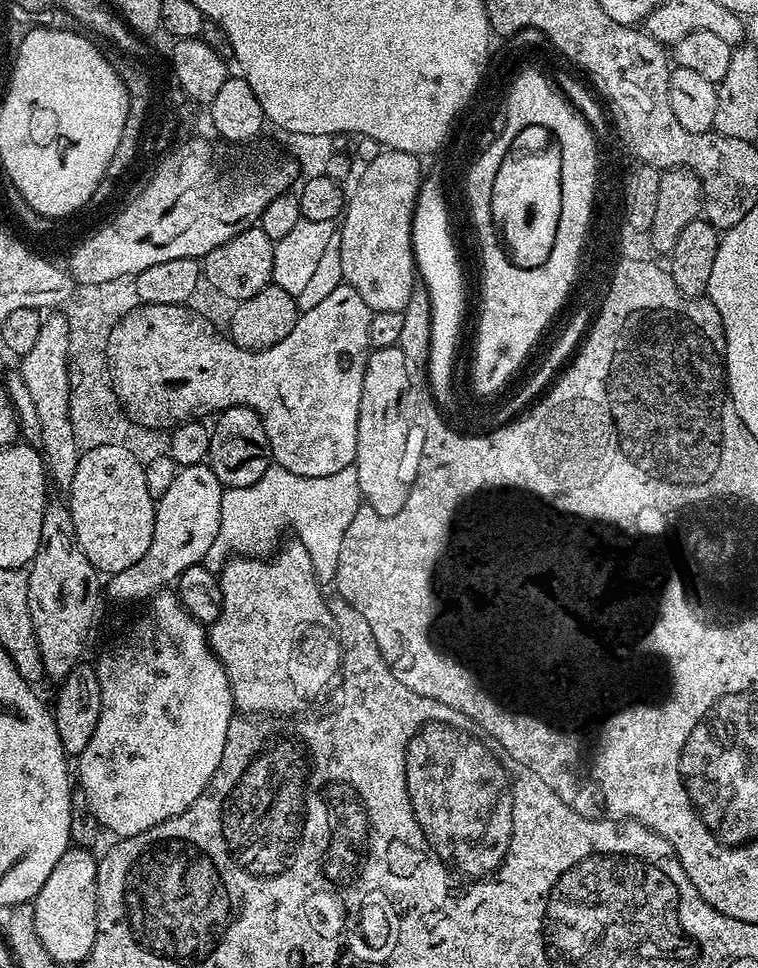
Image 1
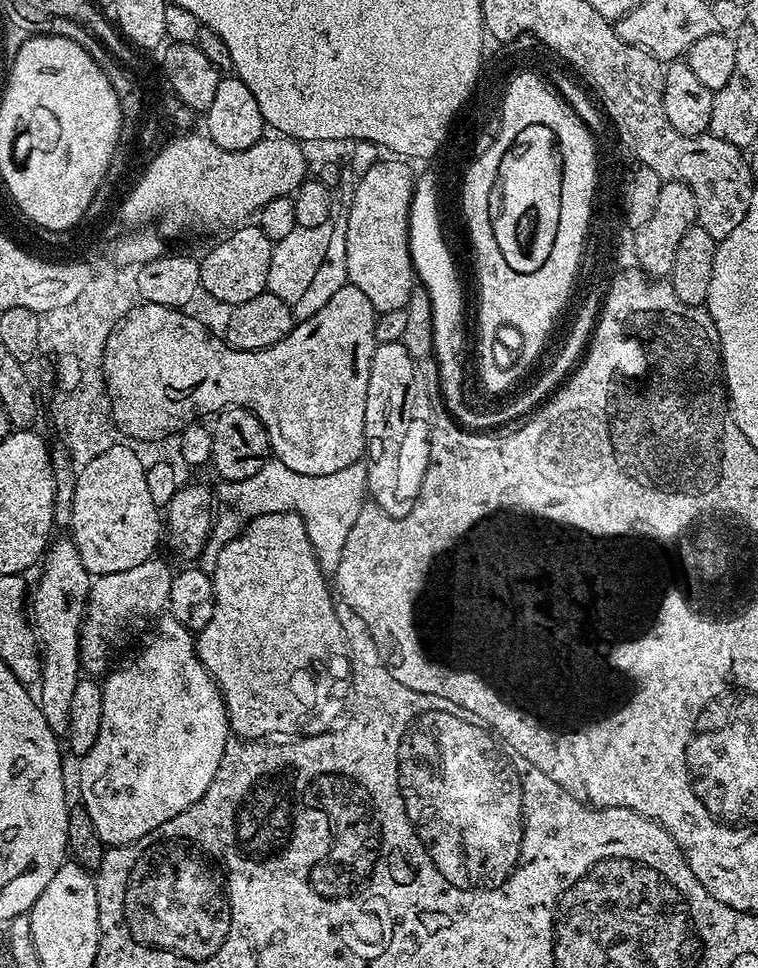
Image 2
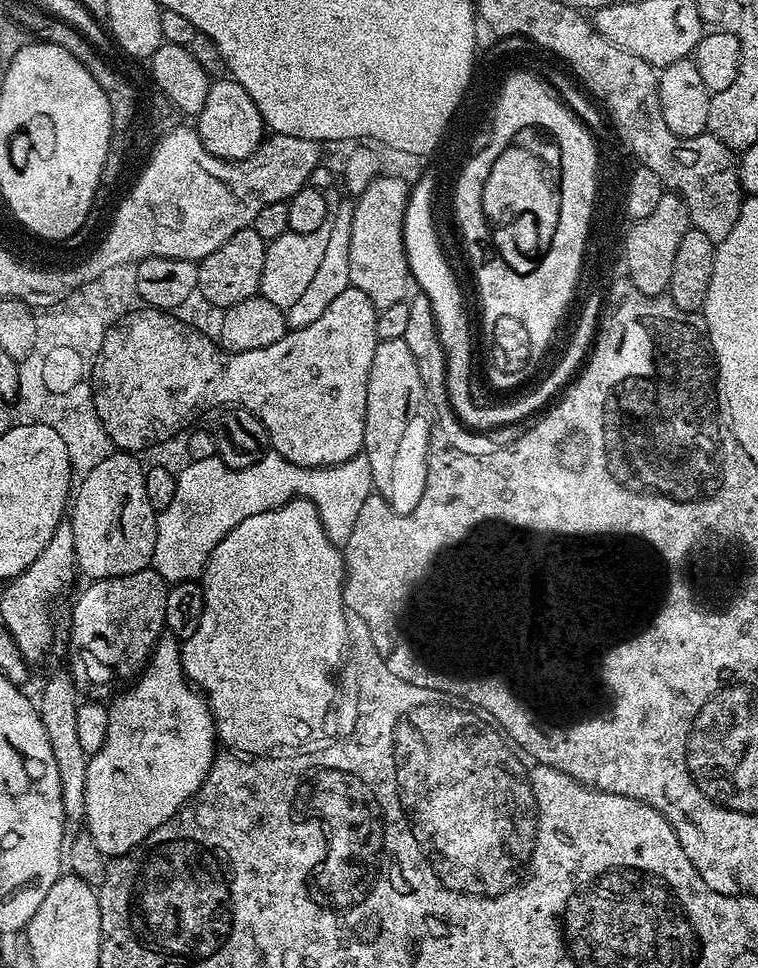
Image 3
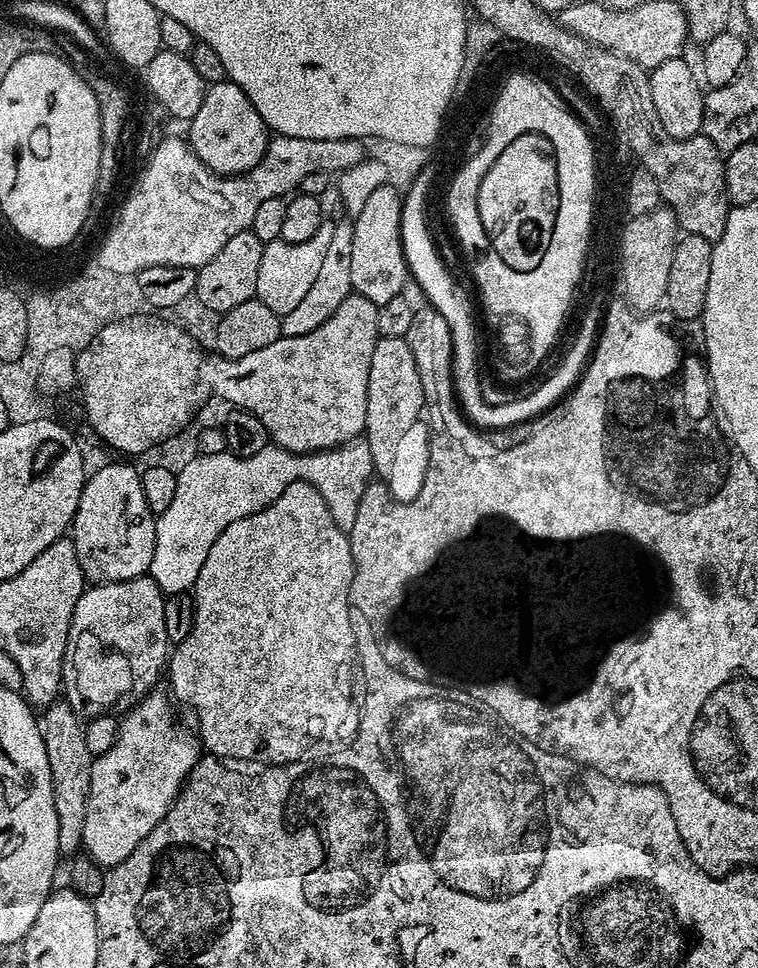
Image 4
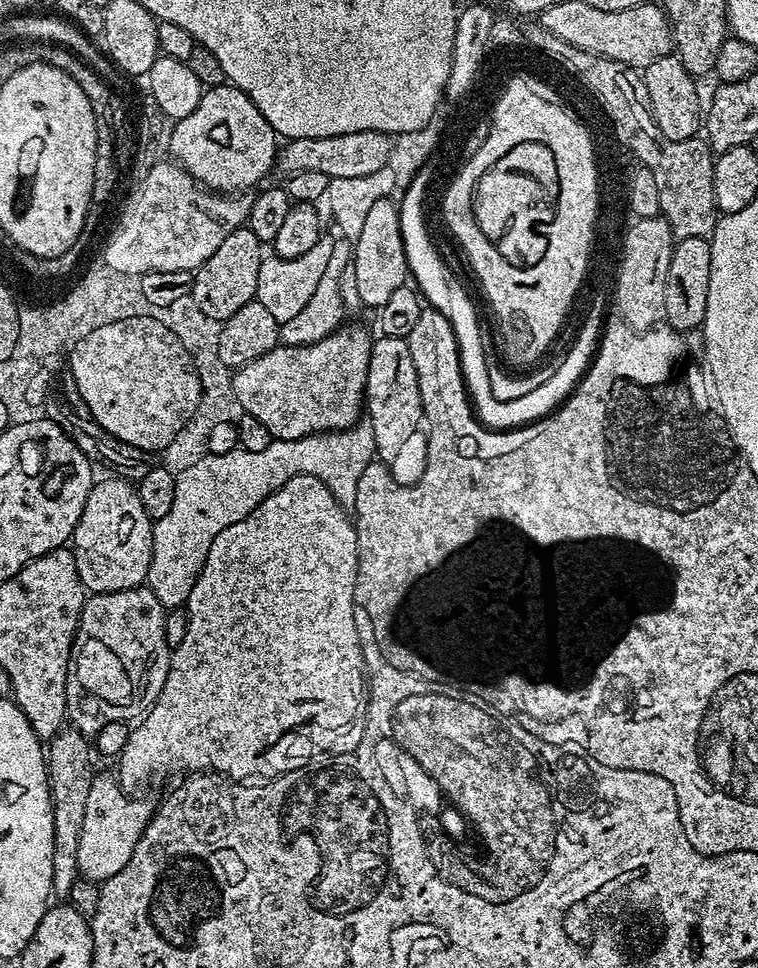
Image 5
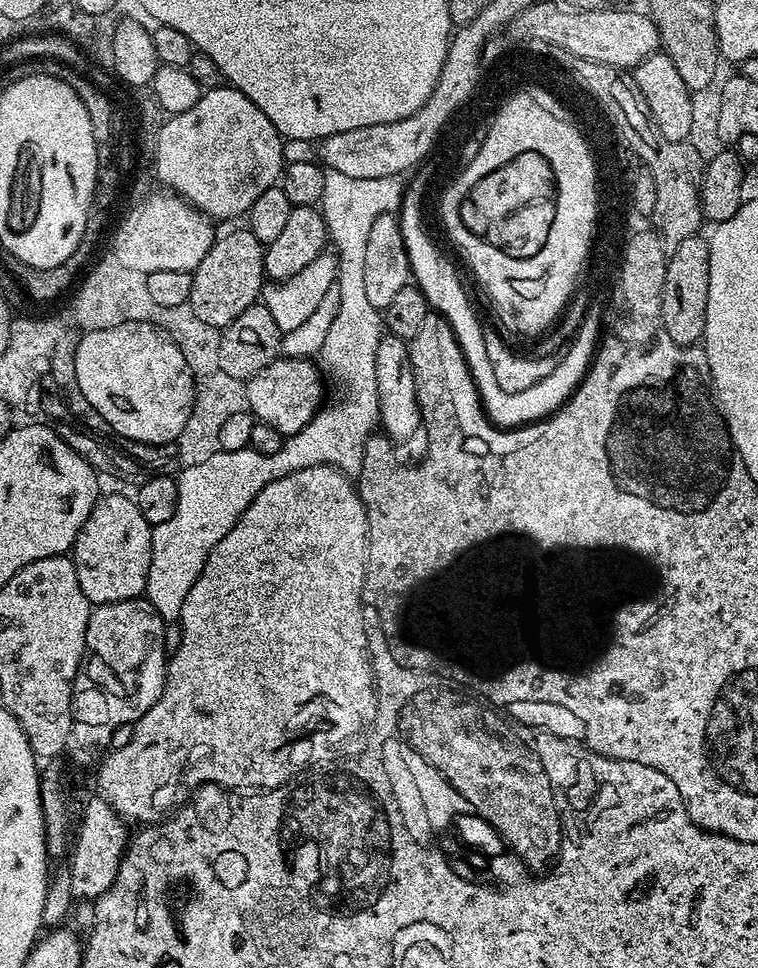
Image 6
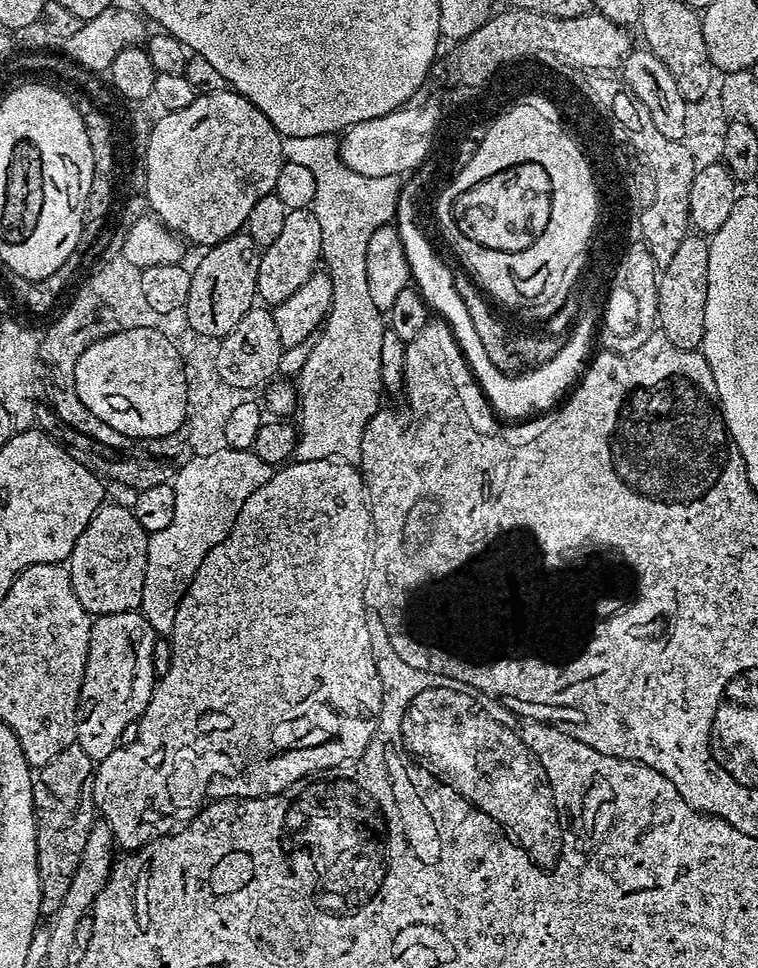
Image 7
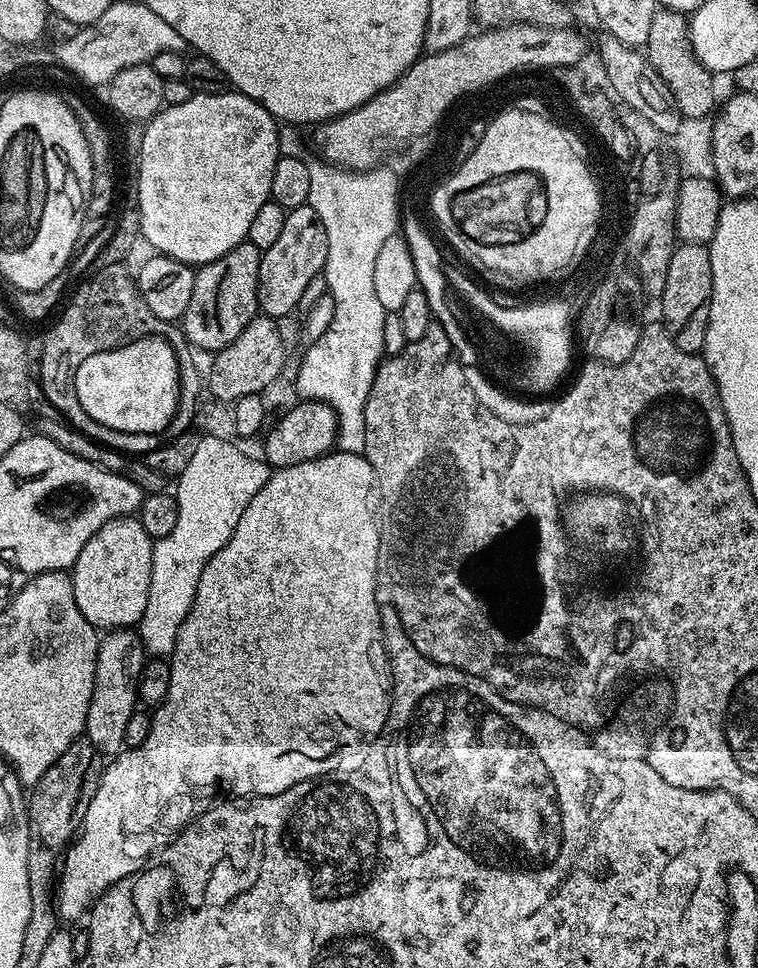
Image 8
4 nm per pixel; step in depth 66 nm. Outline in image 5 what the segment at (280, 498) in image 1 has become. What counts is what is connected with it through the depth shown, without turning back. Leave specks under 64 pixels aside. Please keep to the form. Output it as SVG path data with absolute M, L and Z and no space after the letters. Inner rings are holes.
M367 422L357 423L340 432L319 432L297 440L273 440L266 450L246 450L237 446L230 454L209 454L202 457L194 466L189 466L182 473L176 474L174 486L174 503L162 519L152 525L152 557L146 586L162 602L167 610L182 608L188 603L190 590L194 590L194 582L206 562L206 554L210 554L210 542L226 530L226 526L234 526L234 522L242 522L250 510L254 510L274 490L286 486L290 478L295 476L313 476L326 486L334 498L345 510L354 509L354 498L358 498L358 480L362 478L362 470L373 463L376 443L374 430Z

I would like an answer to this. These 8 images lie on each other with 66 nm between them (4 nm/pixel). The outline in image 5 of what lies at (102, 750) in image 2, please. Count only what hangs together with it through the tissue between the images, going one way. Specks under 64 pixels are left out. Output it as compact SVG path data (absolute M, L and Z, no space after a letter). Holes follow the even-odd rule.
M115 775L94 776L90 794L87 795L85 821L78 843L77 870L81 877L103 882L114 878L114 874L118 874L118 870L130 862L130 854L134 854L134 846L138 846L140 836L148 826L150 808L148 812L146 801L128 800L127 795L129 793Z

